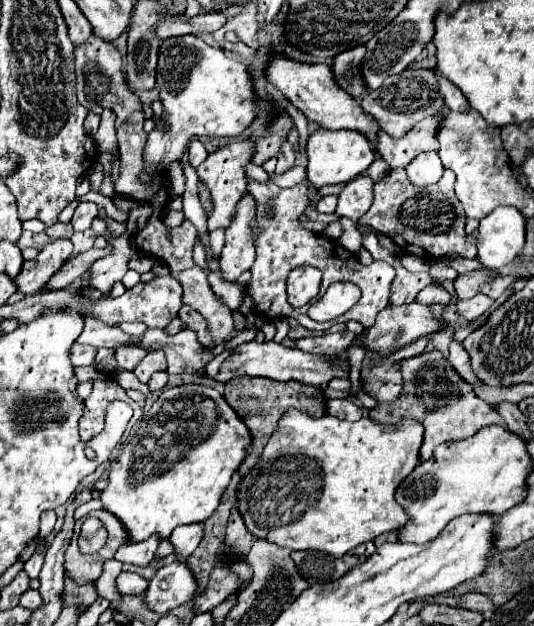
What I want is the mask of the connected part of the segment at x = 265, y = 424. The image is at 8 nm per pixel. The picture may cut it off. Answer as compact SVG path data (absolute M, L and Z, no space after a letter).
M234 377L234 381L228 381L226 383L224 399L246 421L246 425L248 425L252 437L254 437L254 445L250 447L248 457L244 459L244 463L238 469L240 477L246 477L246 471L250 471L260 461L262 449L264 449L266 441L270 439L270 433L278 427L278 421L282 419L282 415L288 409L300 409L304 413L310 413L312 417L322 417L326 413L326 397L324 397L324 391L318 389L318 387L302 385L300 381L278 383L278 381L266 381L266 377Z

